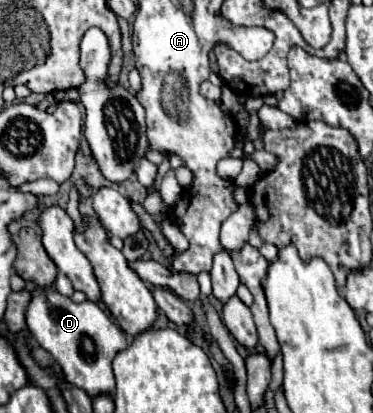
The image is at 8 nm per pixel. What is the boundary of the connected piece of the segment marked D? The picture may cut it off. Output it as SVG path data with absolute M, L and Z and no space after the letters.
M34 287L32 299L26 305L26 325L32 339L52 353L70 383L84 389L90 397L114 393L112 361L128 343L122 329L118 329L118 325L114 325L94 301L86 299L82 303L74 303L52 287Z

